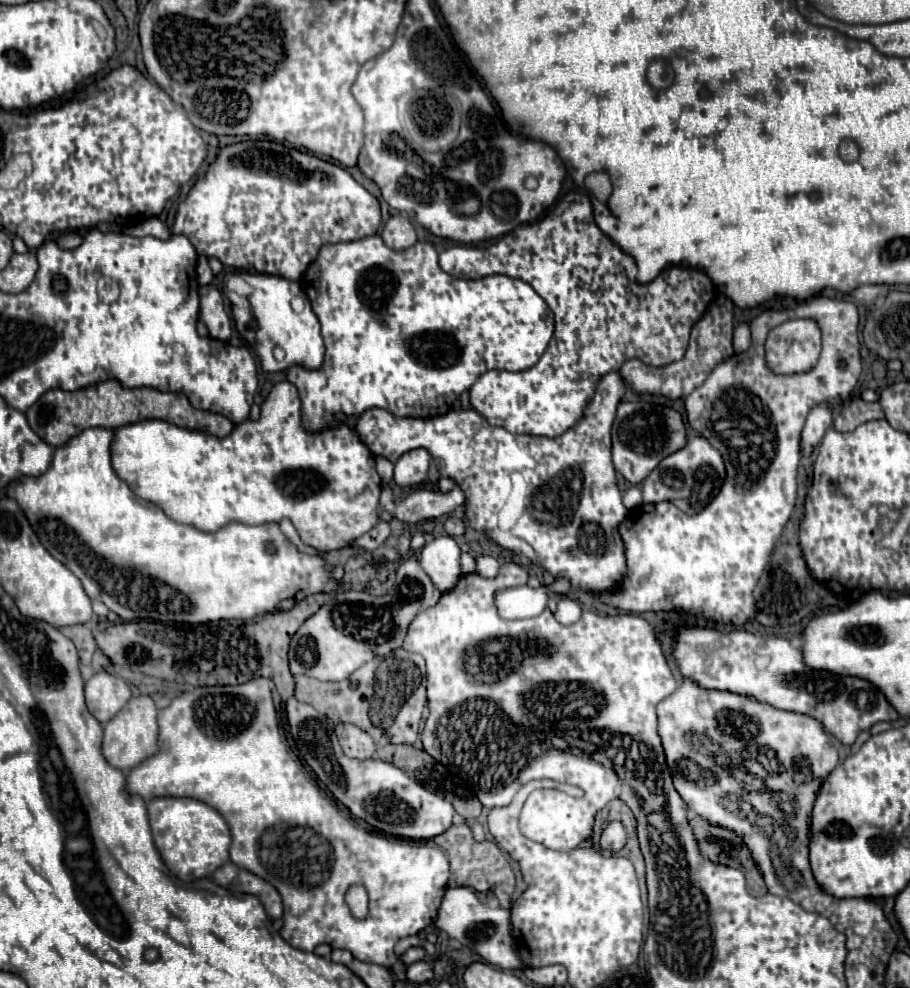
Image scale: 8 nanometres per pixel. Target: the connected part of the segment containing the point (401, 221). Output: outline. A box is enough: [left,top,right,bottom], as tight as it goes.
[380,216,416,250]

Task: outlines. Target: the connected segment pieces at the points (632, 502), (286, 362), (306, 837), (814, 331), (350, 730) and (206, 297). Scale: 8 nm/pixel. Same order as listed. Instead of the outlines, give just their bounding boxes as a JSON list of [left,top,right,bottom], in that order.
[[624,486,642,510],[230,274,324,372],[126,678,448,968],[766,318,820,374],[336,724,376,760],[200,286,234,342]]

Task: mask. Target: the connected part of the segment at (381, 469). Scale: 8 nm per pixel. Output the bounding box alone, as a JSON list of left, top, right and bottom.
[376,456,394,484]

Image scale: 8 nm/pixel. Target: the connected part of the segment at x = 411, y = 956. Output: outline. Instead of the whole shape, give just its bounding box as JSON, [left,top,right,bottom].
[402,948,426,966]

